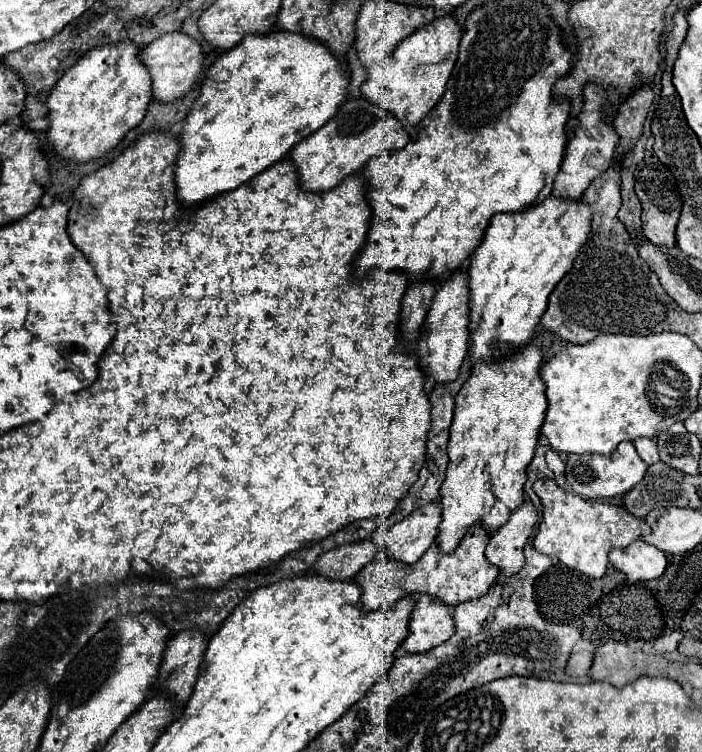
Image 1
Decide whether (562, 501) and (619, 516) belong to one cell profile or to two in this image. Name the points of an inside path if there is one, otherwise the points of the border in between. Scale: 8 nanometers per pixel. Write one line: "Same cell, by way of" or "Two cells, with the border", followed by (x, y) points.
Same cell, by way of (566, 510), (584, 507), (596, 510), (605, 510)

